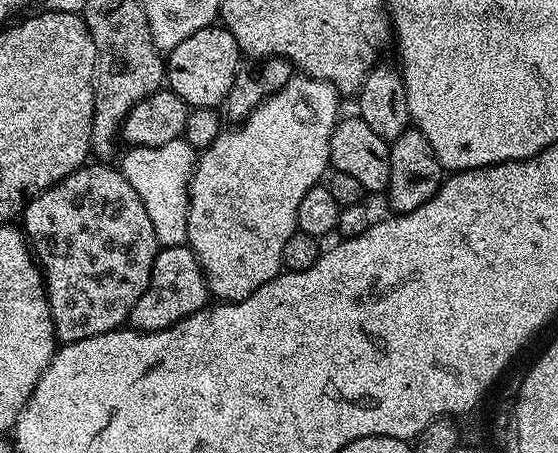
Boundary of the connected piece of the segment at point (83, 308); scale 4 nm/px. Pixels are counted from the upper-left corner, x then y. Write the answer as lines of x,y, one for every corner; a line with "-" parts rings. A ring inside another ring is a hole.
109,162
93,163
86,163
46,192
40,192
23,209
25,239
39,261
53,319
53,334
61,344
79,342
122,327
143,290
147,290
159,251
155,226
151,226
151,218
147,218
147,210
143,210
139,194
131,190
131,182
127,182
120,167
105,164

